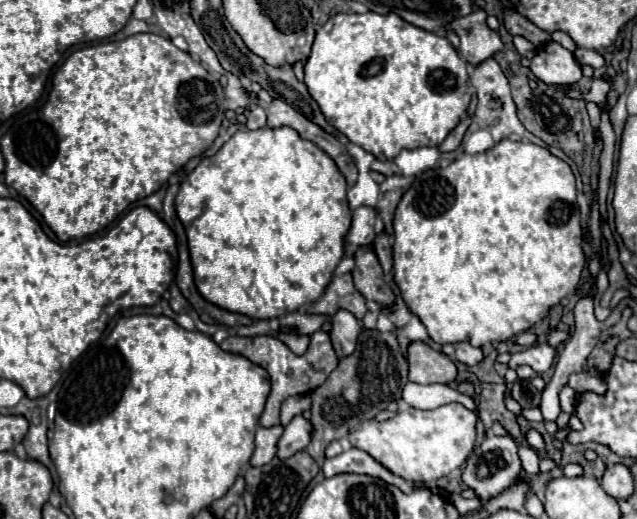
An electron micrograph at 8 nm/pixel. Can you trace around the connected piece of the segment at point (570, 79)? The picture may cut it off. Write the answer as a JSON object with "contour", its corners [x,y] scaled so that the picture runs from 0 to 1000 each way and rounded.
{"contour":[[[865,77],[834,112],[834,139],[856,162],[896,166],[912,150],[912,123],[890,92]]]}

